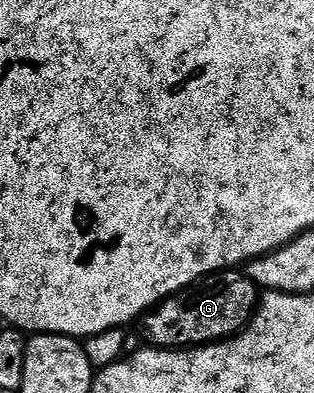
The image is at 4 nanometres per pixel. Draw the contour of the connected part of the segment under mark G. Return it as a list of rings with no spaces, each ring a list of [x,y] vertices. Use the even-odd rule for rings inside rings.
[[[239,269],[218,271],[215,275],[208,275],[199,280],[186,291],[171,295],[164,303],[160,303],[150,313],[143,316],[141,326],[146,342],[152,347],[164,349],[182,349],[184,347],[202,347],[205,343],[217,343],[221,339],[229,339],[239,334],[255,316],[255,309],[259,306],[261,292],[249,276]]]

